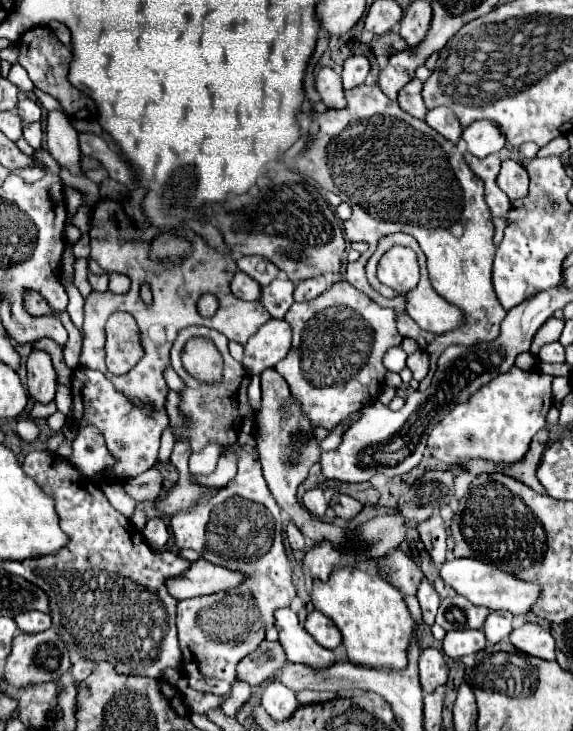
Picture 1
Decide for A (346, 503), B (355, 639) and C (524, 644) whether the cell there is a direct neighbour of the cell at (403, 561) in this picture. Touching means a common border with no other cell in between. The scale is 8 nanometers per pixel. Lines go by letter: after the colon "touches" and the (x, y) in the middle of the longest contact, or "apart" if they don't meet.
A: apart
B: touches (391, 583)
C: apart

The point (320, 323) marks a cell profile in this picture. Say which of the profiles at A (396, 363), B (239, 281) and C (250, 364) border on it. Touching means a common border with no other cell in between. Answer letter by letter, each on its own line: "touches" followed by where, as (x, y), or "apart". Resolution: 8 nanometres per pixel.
A: touches (385, 352)
B: apart
C: touches (290, 342)

